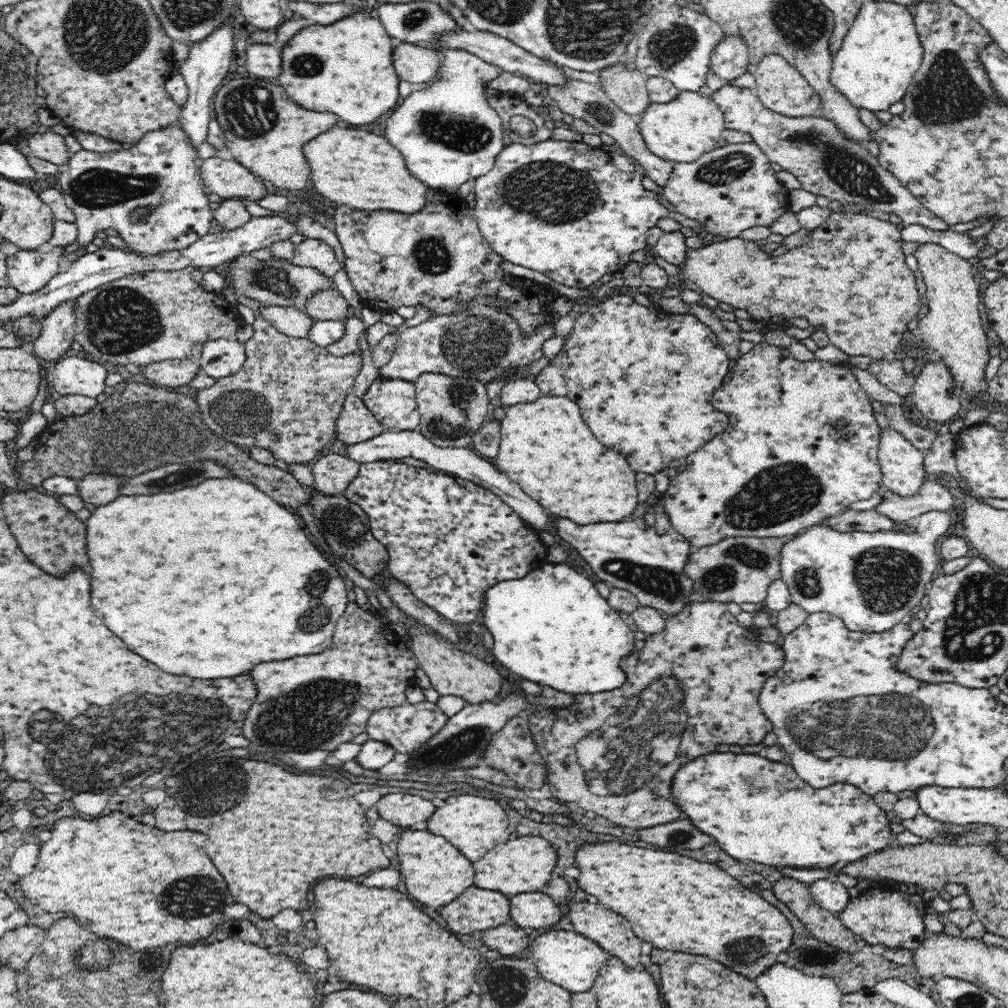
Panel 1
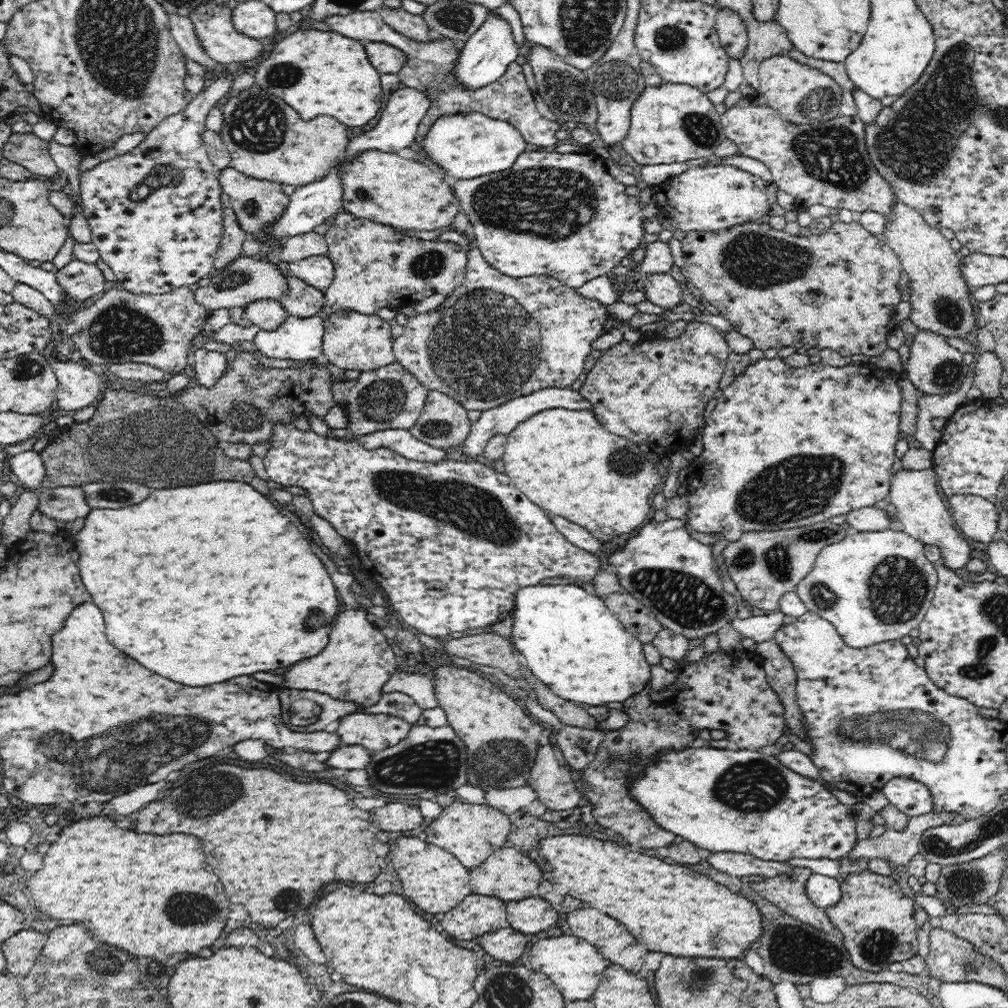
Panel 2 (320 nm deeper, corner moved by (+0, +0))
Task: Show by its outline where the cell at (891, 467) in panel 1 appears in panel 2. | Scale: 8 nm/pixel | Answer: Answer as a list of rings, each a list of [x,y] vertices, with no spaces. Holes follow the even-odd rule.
[[[903,468],[892,477],[887,500],[896,507],[899,528],[921,543],[940,549],[940,561],[944,567],[955,572],[968,564],[972,551],[966,536],[954,527],[949,508],[944,504],[941,492],[938,492],[937,480],[933,468],[921,471],[906,471]]]

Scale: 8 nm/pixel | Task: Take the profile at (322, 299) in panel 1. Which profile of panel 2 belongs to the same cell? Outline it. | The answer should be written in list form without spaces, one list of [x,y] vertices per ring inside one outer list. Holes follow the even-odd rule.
[[[287,271],[284,279],[288,283],[288,290],[277,300],[287,314],[300,318],[316,316],[316,313],[324,307],[323,291],[306,284]]]

